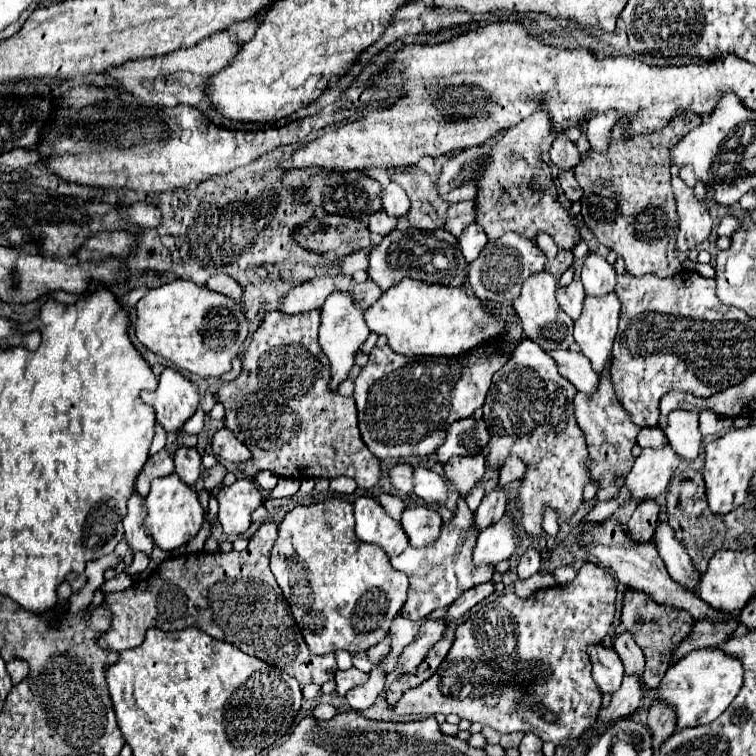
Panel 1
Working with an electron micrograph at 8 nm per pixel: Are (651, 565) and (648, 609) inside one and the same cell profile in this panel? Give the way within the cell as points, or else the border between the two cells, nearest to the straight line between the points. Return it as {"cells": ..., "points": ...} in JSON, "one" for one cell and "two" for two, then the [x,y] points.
{"cells":"two","points":[[627,586],[644,591],[657,603],[684,609],[696,620]]}

